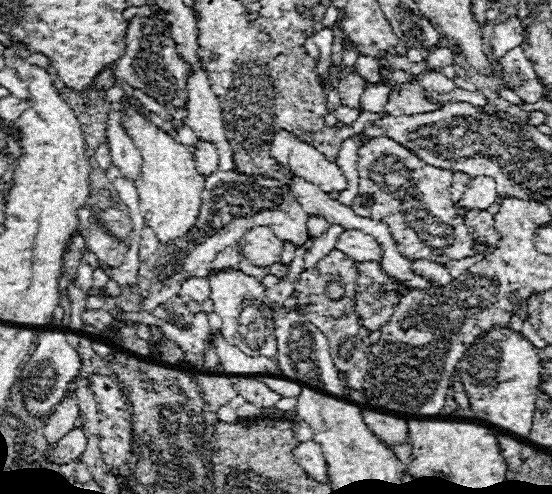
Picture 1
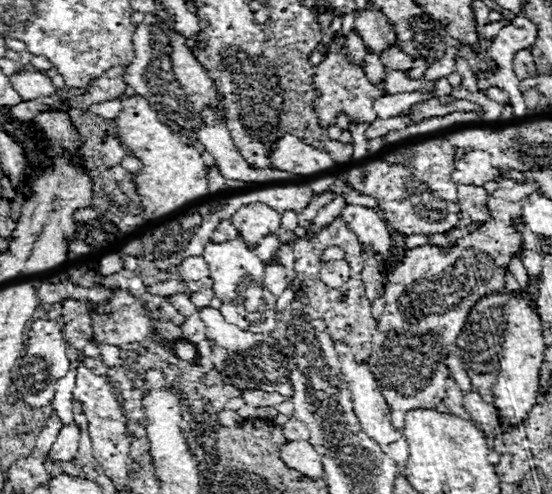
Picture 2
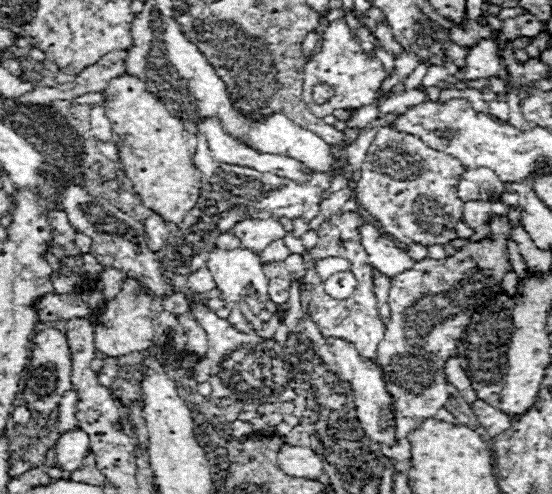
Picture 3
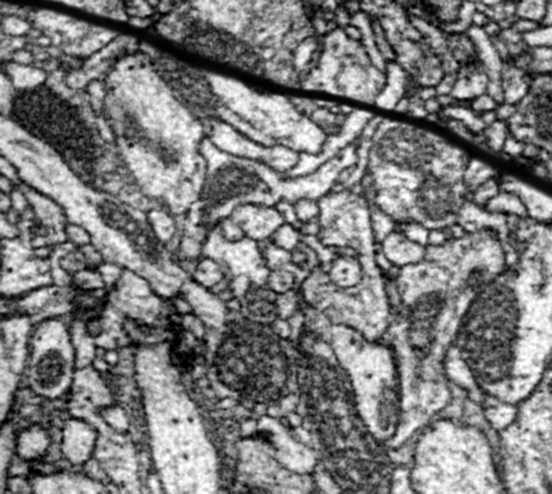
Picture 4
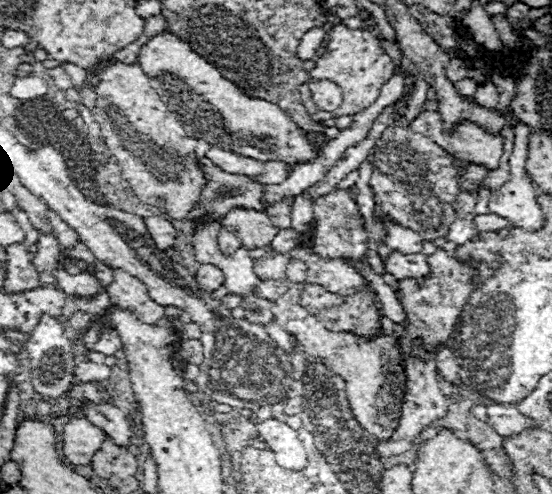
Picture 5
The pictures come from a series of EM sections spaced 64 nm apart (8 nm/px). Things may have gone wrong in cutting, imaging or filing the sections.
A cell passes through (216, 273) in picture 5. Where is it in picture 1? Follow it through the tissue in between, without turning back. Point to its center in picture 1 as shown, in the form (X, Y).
(197, 289)

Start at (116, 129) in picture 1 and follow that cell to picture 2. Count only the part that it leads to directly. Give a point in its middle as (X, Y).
(132, 164)

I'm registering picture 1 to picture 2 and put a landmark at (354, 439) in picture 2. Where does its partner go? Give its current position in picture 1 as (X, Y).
(359, 433)

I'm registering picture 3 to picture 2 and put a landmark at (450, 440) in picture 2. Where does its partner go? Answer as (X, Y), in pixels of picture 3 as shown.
(451, 443)

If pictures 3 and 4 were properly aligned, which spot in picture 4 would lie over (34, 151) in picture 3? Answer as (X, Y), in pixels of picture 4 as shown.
(37, 144)

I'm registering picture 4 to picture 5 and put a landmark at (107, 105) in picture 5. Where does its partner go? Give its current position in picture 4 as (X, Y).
(112, 93)

